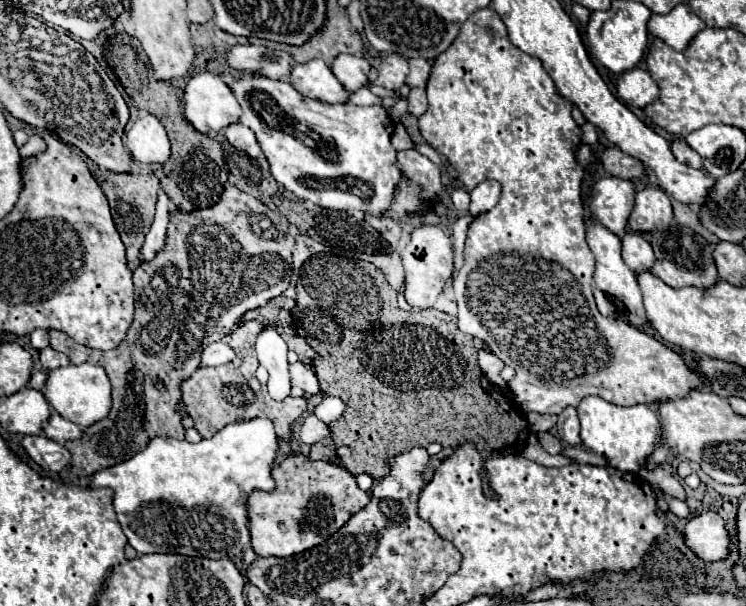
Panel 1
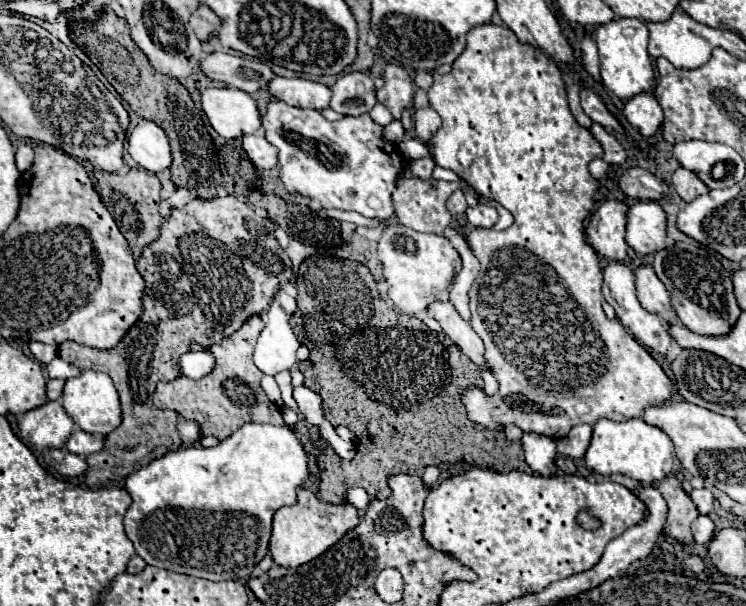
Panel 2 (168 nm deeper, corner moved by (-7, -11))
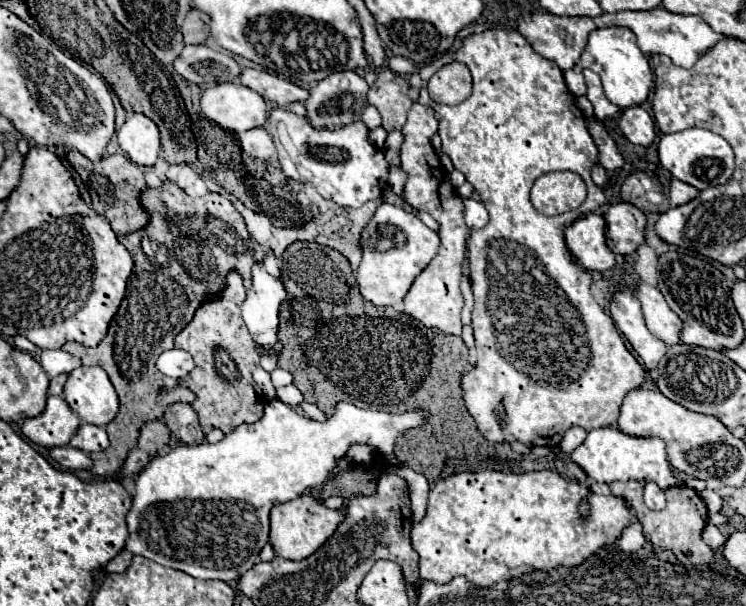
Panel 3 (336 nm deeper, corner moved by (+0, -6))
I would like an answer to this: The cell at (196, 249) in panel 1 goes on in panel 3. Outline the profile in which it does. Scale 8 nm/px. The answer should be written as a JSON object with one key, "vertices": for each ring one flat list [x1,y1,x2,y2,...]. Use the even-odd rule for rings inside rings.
{"vertices":[[165,181,161,189,143,189,139,203,149,215,147,227,117,237,135,261,125,293,129,321,119,321,119,315,117,321,113,317,109,335,95,349,87,349,79,343,63,345,63,349,79,357,83,365,103,367,121,401,117,417,107,425,111,451,91,453,91,471,95,475,115,475,123,467,127,453,137,445,141,427,147,421,163,417,163,403,159,395,151,391,163,391,163,387,169,391,179,389,175,379,155,369,157,357,173,349,173,337,193,319,193,313,207,295,223,289,225,275,231,269,237,269,241,277,249,281,251,265,263,261,263,249,247,233,243,217,235,205,219,193,193,199,175,183]]}

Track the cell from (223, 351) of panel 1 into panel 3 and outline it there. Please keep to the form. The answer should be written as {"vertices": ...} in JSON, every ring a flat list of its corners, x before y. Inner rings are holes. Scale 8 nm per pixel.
{"vertices":[[171,349,171,351,165,351,159,355,155,367,163,373,163,375,169,375,169,377,175,377,175,379,183,379,193,367,193,359,187,351,181,351,181,349]]}

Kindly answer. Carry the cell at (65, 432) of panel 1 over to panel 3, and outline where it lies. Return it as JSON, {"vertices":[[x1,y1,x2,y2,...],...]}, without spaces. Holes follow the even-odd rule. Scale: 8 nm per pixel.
{"vertices":[[83,423,77,431,77,435,71,439,71,445,85,451,85,453,93,453,93,451,103,451,109,447,109,439,107,439,107,431,103,427,97,425,89,425]]}

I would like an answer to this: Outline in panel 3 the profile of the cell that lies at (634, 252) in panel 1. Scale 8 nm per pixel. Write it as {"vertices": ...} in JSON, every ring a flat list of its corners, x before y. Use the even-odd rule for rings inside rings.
{"vertices":[[641,283,639,285,639,301,641,301,643,315,645,315,649,331,657,339,661,339,667,347,681,343,679,333,683,329,683,321,669,309,661,291]]}

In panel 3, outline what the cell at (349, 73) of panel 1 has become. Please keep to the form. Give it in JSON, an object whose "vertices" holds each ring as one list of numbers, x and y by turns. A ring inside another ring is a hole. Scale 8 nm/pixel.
{"vertices":[[355,71,333,73,309,89,309,97,303,101,307,109,305,119,307,123,311,123,311,127,319,127,319,129,339,129,357,123,361,119,363,109,367,107,367,91,369,85]]}

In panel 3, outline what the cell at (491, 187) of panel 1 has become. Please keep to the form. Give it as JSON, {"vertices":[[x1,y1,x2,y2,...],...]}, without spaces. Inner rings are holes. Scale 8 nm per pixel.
{"vertices":[[463,199,463,205,465,205,465,223,469,229,481,229,487,225,489,215,487,215,487,209,481,201]]}

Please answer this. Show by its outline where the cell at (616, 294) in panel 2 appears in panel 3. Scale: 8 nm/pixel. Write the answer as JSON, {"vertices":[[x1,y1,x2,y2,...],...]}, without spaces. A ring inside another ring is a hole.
{"vertices":[[619,291,611,301,609,315,613,317,615,327,625,335,627,343,637,353,645,369,655,369,659,359,665,355,667,347,647,329,639,299,633,297,629,291]]}

